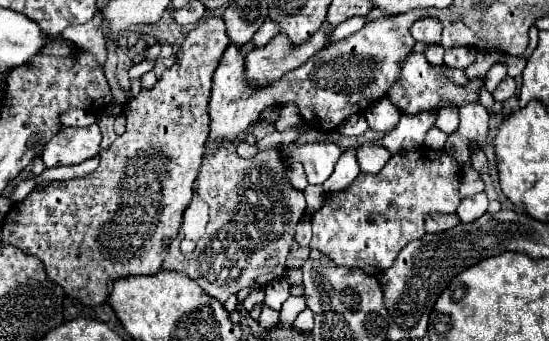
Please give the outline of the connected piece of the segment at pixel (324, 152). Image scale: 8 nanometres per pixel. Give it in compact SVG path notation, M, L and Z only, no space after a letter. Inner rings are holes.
M323 135L313 145L301 145L301 147L287 145L283 149L283 157L287 159L287 163L295 163L295 161L303 163L307 181L311 185L321 185L333 173L343 153L345 153L343 147L335 143L323 143Z

